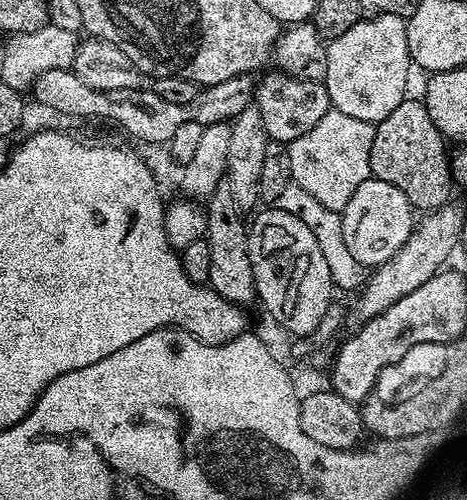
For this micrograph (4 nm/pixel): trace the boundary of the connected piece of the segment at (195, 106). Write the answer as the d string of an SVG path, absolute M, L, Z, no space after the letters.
M70 68L49 69L41 73L31 86L36 101L61 114L75 117L99 117L115 121L124 131L131 134L139 143L170 144L173 133L184 123L195 121L207 126L228 122L240 115L252 102L254 96L254 76L247 72L234 75L227 81L217 85L200 88L197 97L182 105L172 104L163 100L151 91L149 87L131 89L111 89L105 91L89 89L87 85Z

